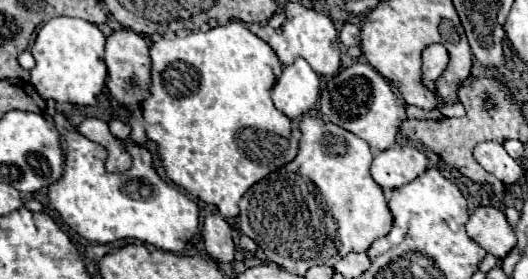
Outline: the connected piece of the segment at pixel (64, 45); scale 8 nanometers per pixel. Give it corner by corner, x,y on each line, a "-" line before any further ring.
57,16
43,24
43,28
37,32
37,40
31,48
31,54
35,56
37,64
31,70
31,84
35,86
37,94
41,94
43,100
57,100
57,102
71,102
71,104
97,104
97,96
101,94
107,78
107,66
105,66
105,36
103,32
83,18
71,18
71,16

